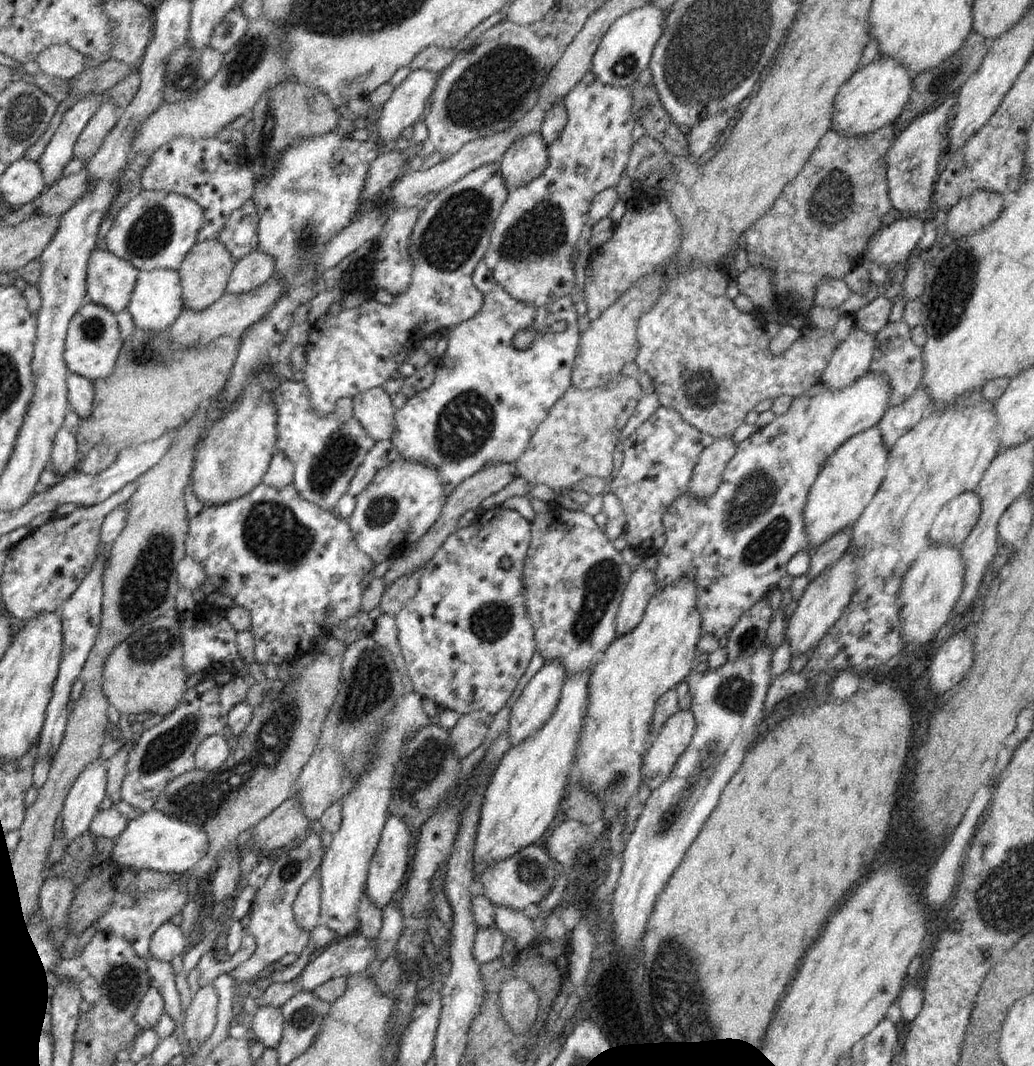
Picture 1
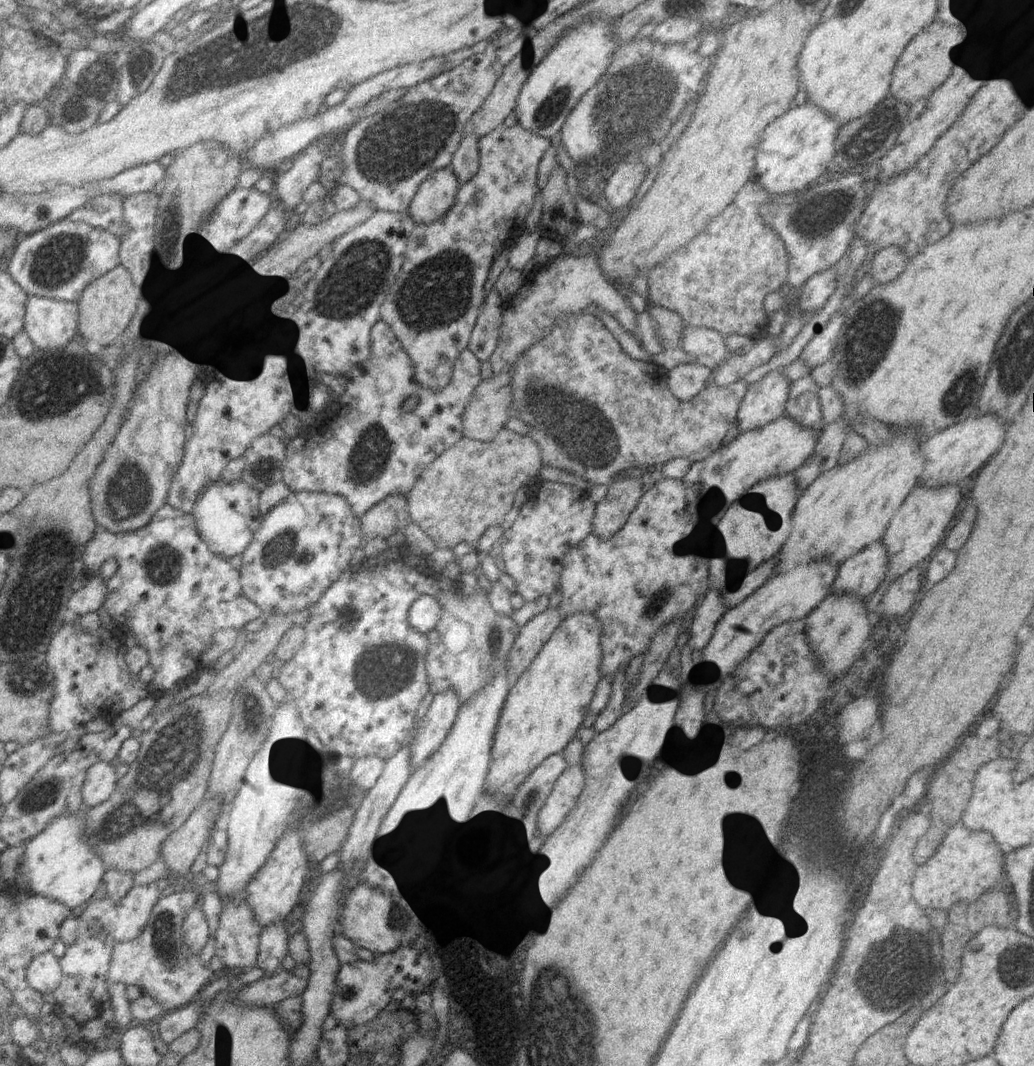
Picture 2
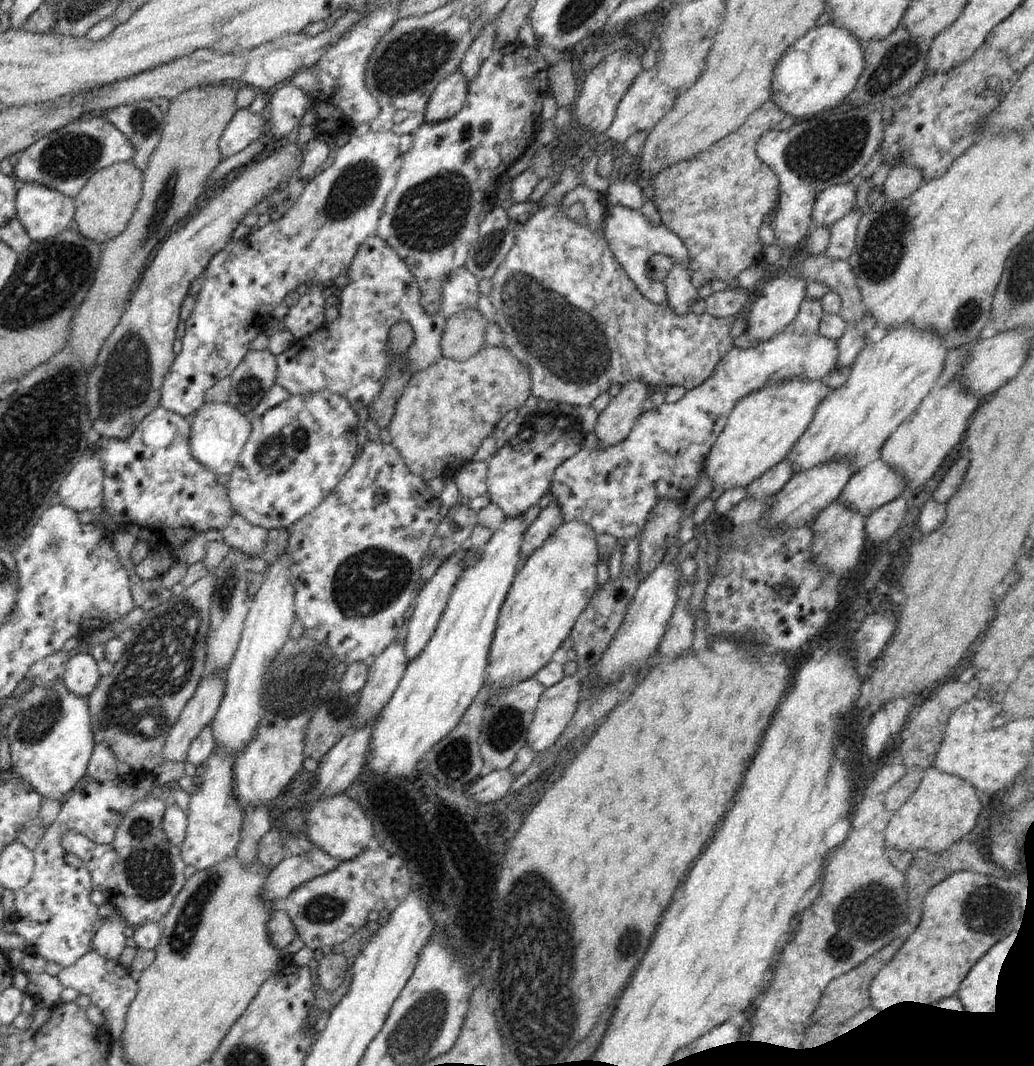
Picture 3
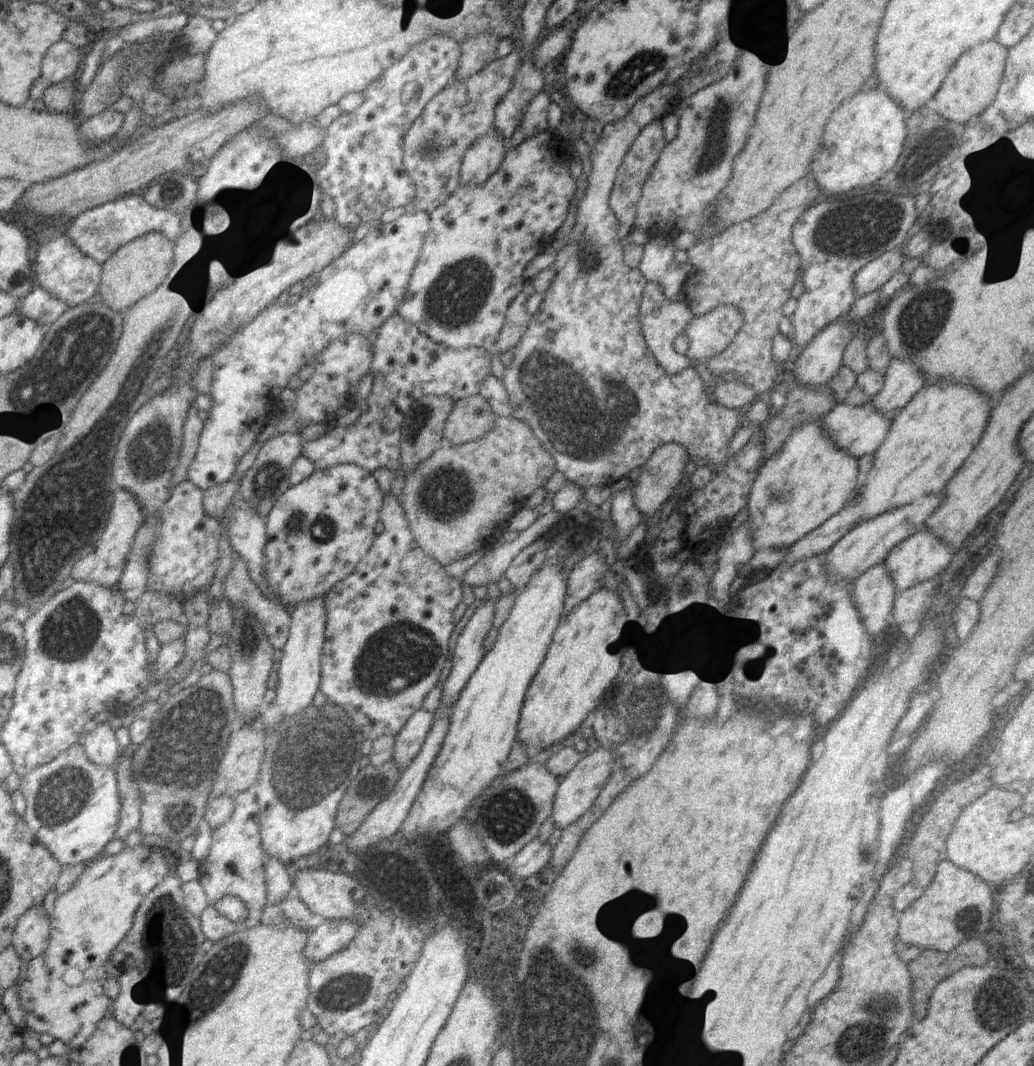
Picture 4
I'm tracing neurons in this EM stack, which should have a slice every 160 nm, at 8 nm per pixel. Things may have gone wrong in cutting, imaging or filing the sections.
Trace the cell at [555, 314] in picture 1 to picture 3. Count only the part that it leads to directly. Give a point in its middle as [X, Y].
[350, 359]

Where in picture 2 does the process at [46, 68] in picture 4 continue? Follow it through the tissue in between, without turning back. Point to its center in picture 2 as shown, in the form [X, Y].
[3, 131]

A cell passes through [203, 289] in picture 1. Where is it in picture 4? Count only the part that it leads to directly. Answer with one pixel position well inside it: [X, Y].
[137, 269]

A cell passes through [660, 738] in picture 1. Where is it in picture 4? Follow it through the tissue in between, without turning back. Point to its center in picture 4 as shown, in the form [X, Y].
[575, 794]

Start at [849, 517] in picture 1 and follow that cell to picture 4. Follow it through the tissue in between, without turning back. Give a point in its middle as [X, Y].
[810, 480]

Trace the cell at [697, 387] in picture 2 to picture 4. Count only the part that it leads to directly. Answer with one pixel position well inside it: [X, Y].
[709, 334]

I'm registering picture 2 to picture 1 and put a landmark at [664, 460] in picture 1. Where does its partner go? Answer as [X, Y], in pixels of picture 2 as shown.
[561, 521]

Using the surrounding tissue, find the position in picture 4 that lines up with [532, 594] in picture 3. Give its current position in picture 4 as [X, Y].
[553, 683]

